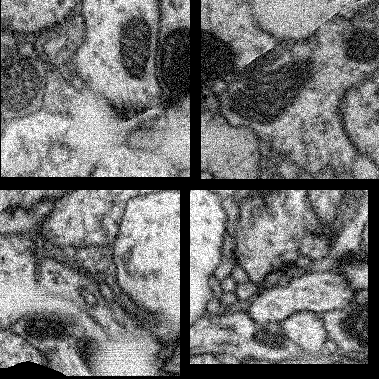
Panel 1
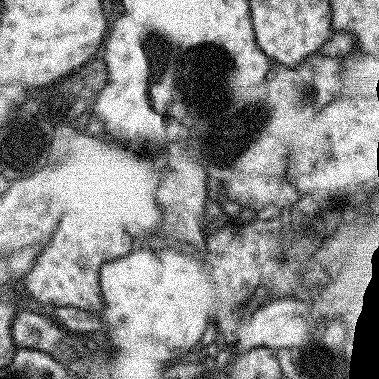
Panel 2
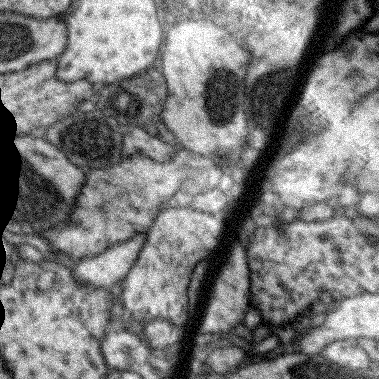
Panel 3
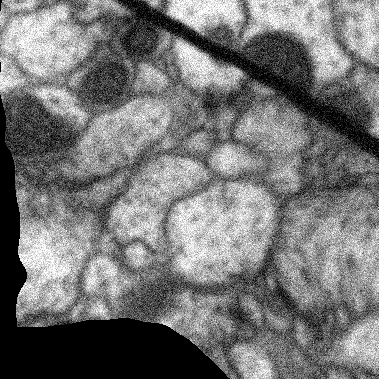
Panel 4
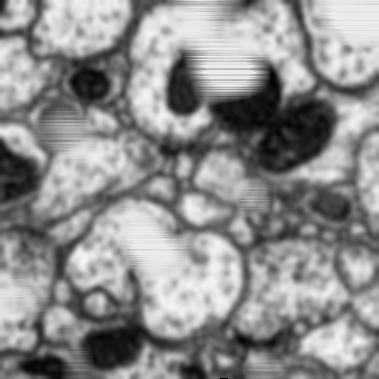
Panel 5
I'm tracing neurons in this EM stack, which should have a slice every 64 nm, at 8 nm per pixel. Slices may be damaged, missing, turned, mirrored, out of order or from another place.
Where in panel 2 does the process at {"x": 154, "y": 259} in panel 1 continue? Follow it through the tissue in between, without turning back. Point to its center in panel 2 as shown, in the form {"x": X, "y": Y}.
{"x": 158, "y": 305}

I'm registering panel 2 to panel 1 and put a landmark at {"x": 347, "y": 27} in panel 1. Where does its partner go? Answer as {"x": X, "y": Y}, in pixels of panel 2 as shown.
{"x": 289, "y": 75}

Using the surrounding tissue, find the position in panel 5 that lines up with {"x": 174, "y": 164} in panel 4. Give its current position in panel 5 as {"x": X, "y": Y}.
{"x": 136, "y": 206}

